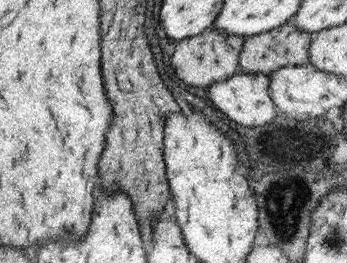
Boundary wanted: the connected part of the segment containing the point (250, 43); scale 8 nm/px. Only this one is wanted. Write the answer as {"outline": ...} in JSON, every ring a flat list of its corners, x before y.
{"outline":[[291,21,282,23,275,29,244,38,239,52,237,72,253,75,269,75,283,66,301,65,308,61,308,47,312,34,298,30]]}

